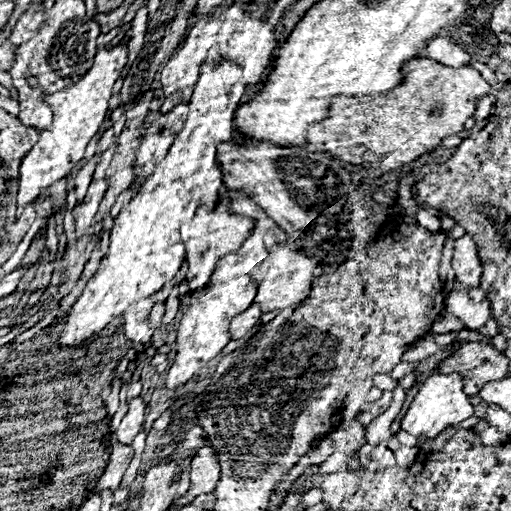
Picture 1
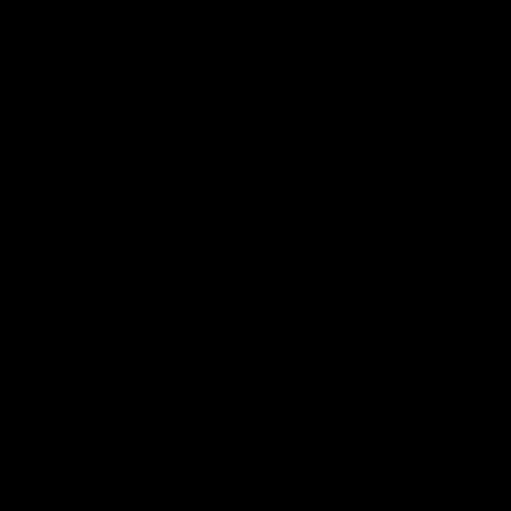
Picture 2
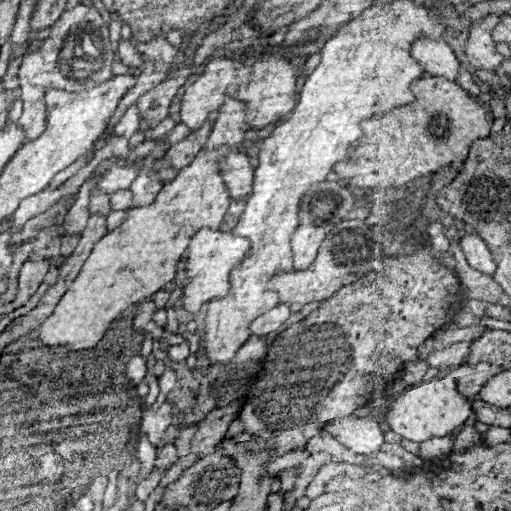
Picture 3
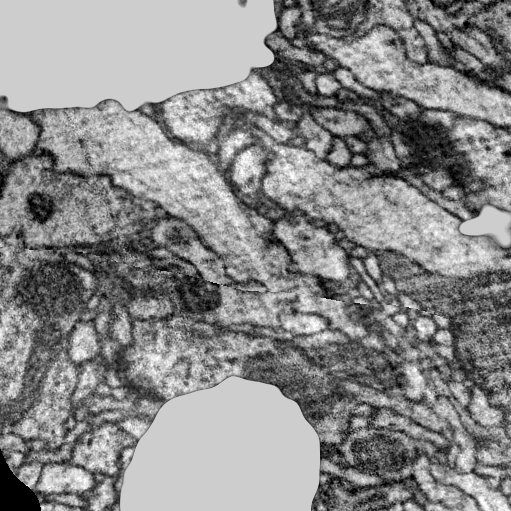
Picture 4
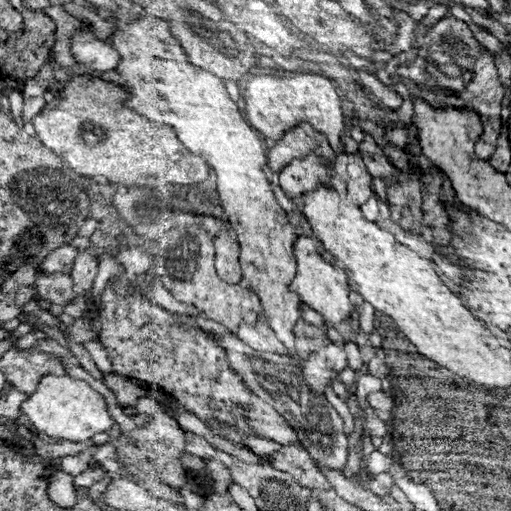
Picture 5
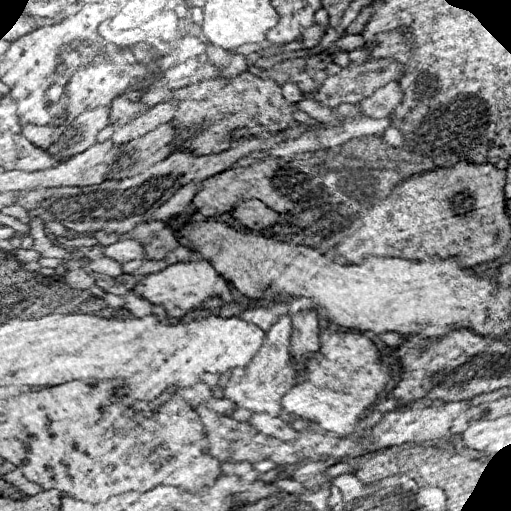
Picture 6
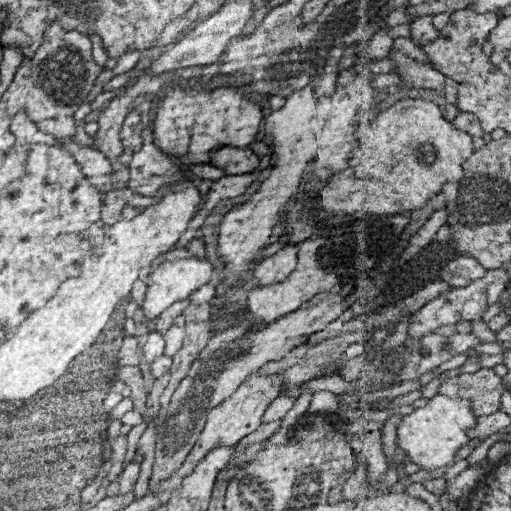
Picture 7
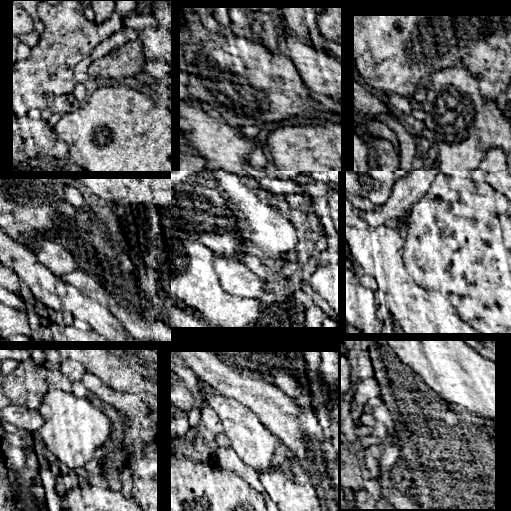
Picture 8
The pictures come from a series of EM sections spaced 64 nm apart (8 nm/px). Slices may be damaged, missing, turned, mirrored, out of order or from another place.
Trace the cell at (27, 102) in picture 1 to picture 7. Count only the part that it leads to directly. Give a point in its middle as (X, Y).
(48, 88)

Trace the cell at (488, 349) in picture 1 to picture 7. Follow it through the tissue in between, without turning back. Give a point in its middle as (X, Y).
(484, 389)

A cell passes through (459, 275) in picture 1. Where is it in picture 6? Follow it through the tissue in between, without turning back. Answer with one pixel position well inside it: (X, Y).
(382, 102)

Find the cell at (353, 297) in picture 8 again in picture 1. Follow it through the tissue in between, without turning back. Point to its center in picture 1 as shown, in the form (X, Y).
(205, 240)

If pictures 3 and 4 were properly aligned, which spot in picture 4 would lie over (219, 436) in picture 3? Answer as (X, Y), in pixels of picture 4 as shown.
(393, 408)

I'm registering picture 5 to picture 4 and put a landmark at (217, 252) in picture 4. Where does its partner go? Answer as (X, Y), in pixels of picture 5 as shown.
(240, 236)

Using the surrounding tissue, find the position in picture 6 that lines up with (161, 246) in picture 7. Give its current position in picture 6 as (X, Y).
(198, 325)

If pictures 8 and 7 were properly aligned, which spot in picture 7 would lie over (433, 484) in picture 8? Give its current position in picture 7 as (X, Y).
(73, 479)

